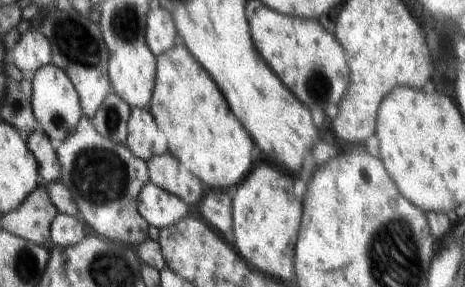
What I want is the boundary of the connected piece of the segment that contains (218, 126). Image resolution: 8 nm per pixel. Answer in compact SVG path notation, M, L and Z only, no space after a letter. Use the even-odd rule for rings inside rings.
M181 42L172 46L170 51L156 58L155 86L149 103L154 123L166 135L168 152L178 160L178 181L202 181L214 190L228 191L229 187L238 185L252 171L253 140L248 131L242 129L238 119L232 115L226 99L218 91L210 74L194 59L188 48Z

